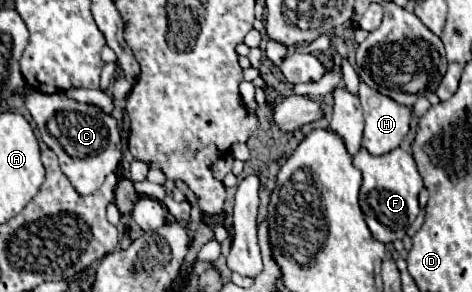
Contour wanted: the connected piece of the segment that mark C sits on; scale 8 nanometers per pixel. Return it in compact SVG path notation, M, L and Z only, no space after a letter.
M22 91L22 95L26 99L26 109L36 123L40 139L56 153L60 169L68 177L70 185L80 195L94 193L104 183L104 177L118 169L118 163L122 159L120 131L116 119L102 113L94 105L72 101L64 93L44 95L40 91Z

